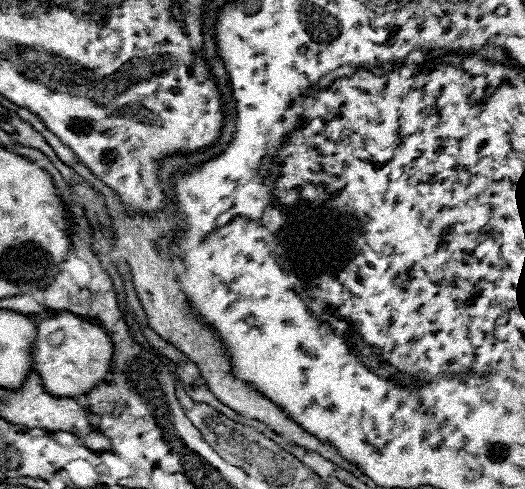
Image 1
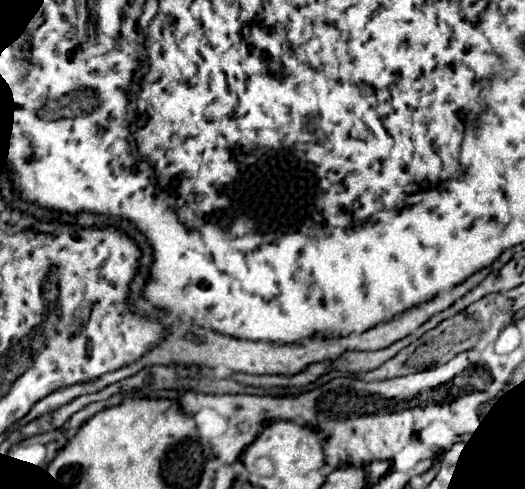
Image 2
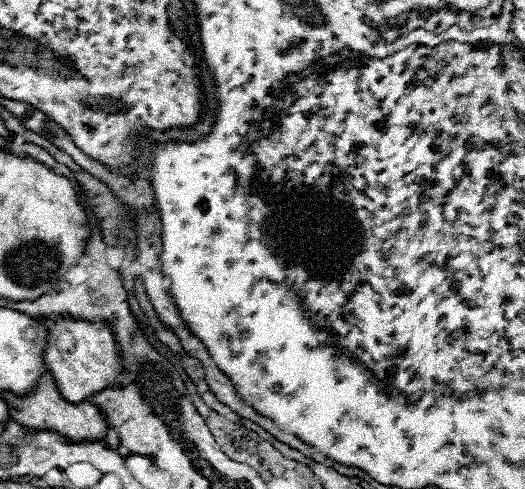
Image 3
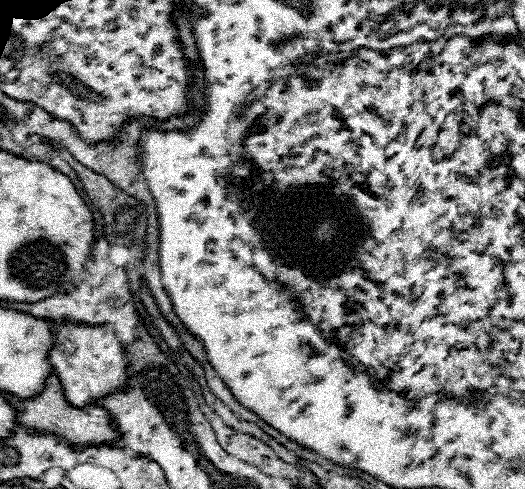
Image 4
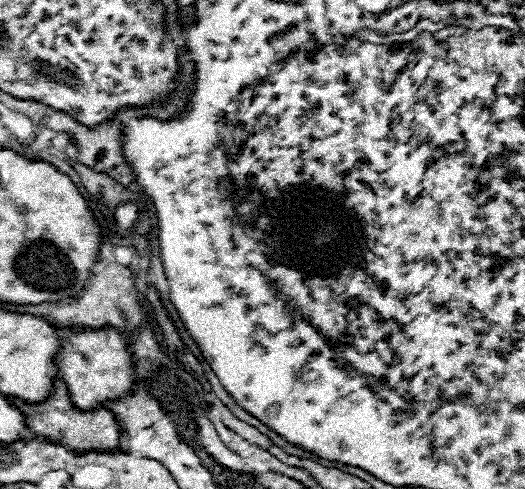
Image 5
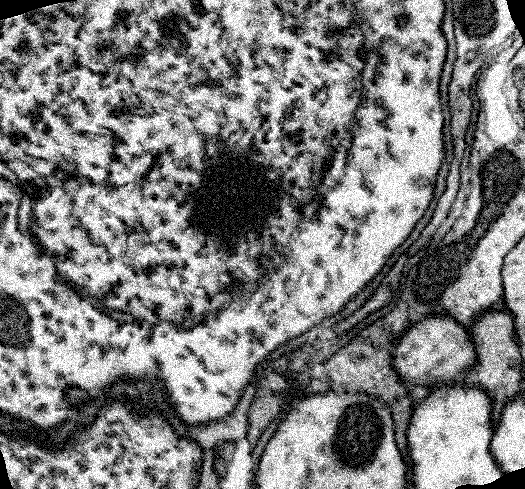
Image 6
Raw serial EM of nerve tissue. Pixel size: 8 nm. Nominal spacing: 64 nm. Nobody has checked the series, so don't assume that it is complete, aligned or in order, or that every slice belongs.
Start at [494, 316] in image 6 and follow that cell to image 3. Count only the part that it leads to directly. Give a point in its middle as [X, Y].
[46, 409]

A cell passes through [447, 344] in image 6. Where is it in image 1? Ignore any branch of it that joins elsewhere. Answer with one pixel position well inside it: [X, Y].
[74, 369]

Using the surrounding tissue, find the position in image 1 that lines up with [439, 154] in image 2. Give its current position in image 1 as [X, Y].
[418, 367]

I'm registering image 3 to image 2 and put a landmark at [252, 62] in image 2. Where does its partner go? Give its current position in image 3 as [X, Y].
[424, 159]

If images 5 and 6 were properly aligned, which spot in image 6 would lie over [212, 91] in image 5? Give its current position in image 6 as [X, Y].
[134, 342]

